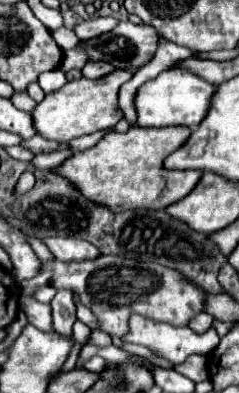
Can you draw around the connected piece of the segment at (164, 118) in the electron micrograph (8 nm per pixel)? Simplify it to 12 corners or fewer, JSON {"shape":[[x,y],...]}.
{"shape":[[170,69],[136,95],[140,127],[196,129],[216,93]]}

